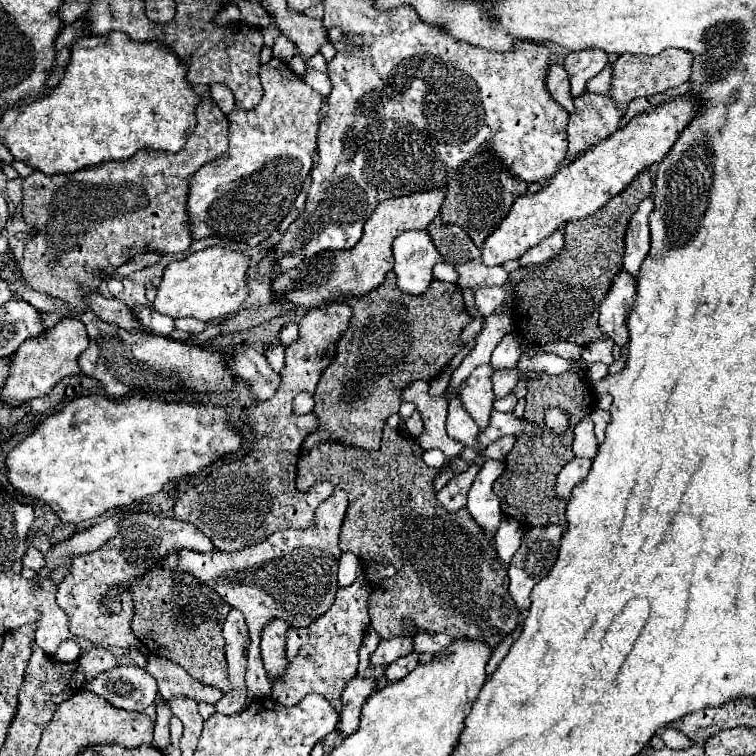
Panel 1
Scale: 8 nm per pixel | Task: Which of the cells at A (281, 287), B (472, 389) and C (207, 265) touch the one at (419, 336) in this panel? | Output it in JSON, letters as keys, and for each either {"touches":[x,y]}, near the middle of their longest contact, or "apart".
{"A":{"touches":[370,289]},"B":"apart","C":"apart"}

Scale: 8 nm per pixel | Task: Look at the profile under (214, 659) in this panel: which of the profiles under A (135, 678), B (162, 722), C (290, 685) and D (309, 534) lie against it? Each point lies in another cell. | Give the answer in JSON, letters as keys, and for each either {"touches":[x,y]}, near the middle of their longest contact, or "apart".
{"A":"apart","B":"apart","C":"apart","D":{"touches":[201,581]}}

